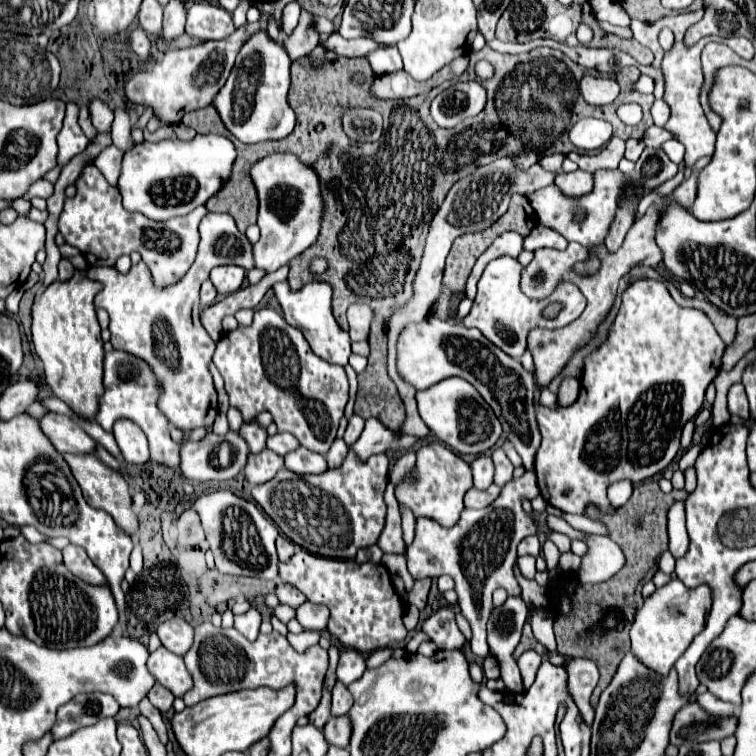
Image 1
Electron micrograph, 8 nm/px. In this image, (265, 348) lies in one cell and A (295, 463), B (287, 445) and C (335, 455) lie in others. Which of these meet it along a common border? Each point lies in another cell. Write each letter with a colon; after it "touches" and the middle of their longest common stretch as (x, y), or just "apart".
A: touches (312, 450)
B: touches (291, 434)
C: touches (331, 446)

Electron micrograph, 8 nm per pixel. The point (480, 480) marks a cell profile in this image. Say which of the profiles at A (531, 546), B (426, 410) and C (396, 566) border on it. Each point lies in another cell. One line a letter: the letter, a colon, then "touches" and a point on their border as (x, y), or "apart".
A: apart
B: touches (484, 451)
C: apart

